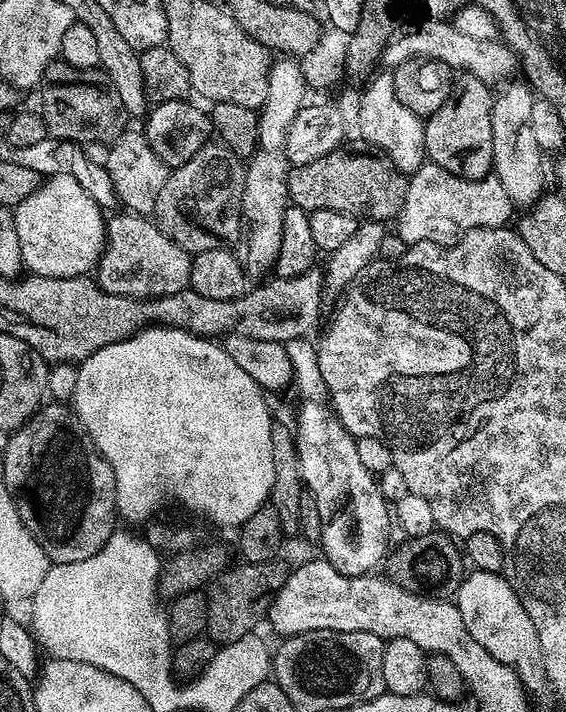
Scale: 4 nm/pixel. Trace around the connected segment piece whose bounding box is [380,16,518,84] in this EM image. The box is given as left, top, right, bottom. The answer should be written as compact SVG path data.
M423 17L424 20L401 21L391 32L381 55L381 65L394 70L402 62L414 59L440 61L455 71L466 71L487 84L494 84L498 78L517 67L518 58L513 50L500 40L482 41L471 38L455 28L453 23L437 17Z

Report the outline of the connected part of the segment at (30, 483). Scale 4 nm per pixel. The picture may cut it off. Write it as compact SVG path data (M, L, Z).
M60 402L45 403L40 411L35 412L18 431L11 433L7 437L7 440L8 445L4 448L4 468L2 468L2 475L6 478L8 493L12 496L14 506L26 526L26 530L30 530L30 534L36 539L38 546L42 546L42 550L47 554L49 561L52 564L73 564L74 562L82 562L86 558L98 554L98 550L102 550L102 546L112 539L114 535L114 529L112 527L118 524L116 475L114 474L114 470L110 470L110 466L104 461L104 457L93 446L92 439L88 437L88 431L80 423L75 411Z

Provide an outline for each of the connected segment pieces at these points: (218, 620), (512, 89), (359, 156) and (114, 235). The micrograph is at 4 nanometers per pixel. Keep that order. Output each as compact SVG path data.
M277 558L270 562L250 564L240 562L240 565L229 567L220 573L211 584L207 585L208 624L207 639L223 646L238 642L238 638L249 635L256 624L256 619L267 613L272 597L286 582L290 568L283 564L283 559Z
M527 83L508 84L501 92L495 93L492 102L492 172L496 180L502 182L502 190L510 194L513 205L524 210L545 195L544 164L540 147L534 142L534 133L530 130L530 110L534 93Z
M341 146L326 154L326 158L295 165L288 174L289 201L306 213L338 210L338 214L350 214L361 221L388 222L399 216L406 198L408 176L379 151L364 151L368 152L351 152L348 146Z
M127 210L121 211L121 216L109 215L106 220L106 231L104 233L104 251L100 253L100 259L94 269L94 279L99 284L100 289L103 292L109 292L110 294L116 294L122 298L134 299L134 300L156 300L160 296L169 296L170 294L178 294L185 291L189 287L188 279L190 278L190 270L192 269L192 256L190 252L187 252L182 245L178 244L175 239L168 237L159 229L151 219L135 215Z

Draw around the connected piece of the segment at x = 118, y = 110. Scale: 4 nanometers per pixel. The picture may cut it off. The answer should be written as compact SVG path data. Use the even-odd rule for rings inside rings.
M53 62L44 71L44 79L38 85L39 92L40 108L38 108L38 112L43 117L47 135L53 141L69 140L81 146L90 144L104 144L108 146L126 131L126 124L124 124L126 113L122 106L122 98L118 98L118 90L114 90L110 78L100 68L82 70L63 62Z

